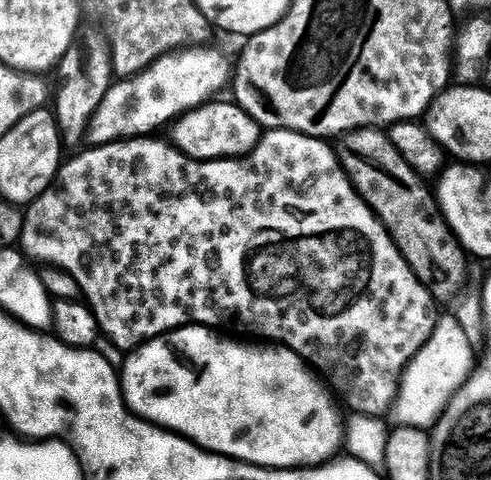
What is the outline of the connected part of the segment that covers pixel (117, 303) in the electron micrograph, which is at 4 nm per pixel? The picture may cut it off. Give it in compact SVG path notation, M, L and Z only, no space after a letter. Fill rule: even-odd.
M271 127L268 130L268 133L266 130L260 136L259 146L247 156L229 157L218 161L198 161L183 153L170 140L158 141L158 136L155 135L112 141L110 145L87 147L84 153L77 154L72 161L64 160L59 167L59 176L51 182L51 186L36 201L26 206L19 245L32 262L40 261L40 266L58 269L77 279L86 304L90 305L91 310L97 315L102 336L106 340L108 337L119 349L134 351L145 341L163 337L166 333L183 329L187 325L201 325L216 331L236 329L239 333L260 337L263 340L260 342L274 343L276 346L292 349L334 390L338 400L352 409L350 411L352 414L383 417L392 412L395 398L399 395L399 383L403 380L404 369L419 354L421 347L429 343L433 335L437 320L437 312L435 313L437 303L417 279L417 275L413 275L409 263L405 263L401 251L397 251L397 243L393 243L393 239L387 234L386 227L379 222L379 216L363 202L362 197L351 186L351 181L340 165L334 148L324 138L310 137L292 129ZM254 249L263 249L263 282L260 285L255 282L255 277L247 266ZM375 273L379 273L381 277L381 301L375 301L377 294L373 289ZM361 316L368 316L369 323L367 325L359 323L357 329L353 329L353 325L349 323L351 320L358 320ZM345 329L353 329L355 333L351 335L349 331L349 335L345 335L343 333ZM345 339L351 339L355 343L355 355L331 357L335 355L335 349L337 353L341 353L339 349Z

